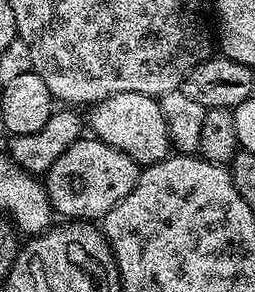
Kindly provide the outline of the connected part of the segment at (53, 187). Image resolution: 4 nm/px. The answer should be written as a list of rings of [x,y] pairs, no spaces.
[[[82,136],[78,142],[71,144],[71,148],[67,148],[67,152],[63,152],[63,156],[59,156],[59,160],[55,160],[55,164],[51,164],[51,168],[43,175],[43,185],[49,197],[49,203],[53,205],[54,215],[60,216],[65,220],[101,220],[104,219],[107,212],[111,212],[111,208],[115,208],[115,204],[119,204],[119,200],[123,200],[123,196],[127,196],[127,192],[131,192],[131,188],[135,188],[138,173],[137,162],[131,160],[131,156],[119,152],[119,148],[111,148],[111,144],[100,142],[98,138],[92,136]]]

